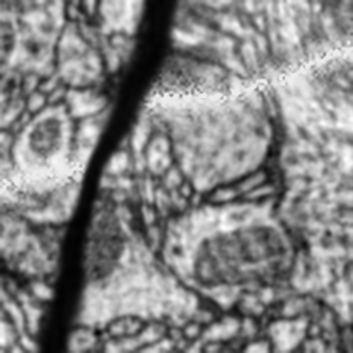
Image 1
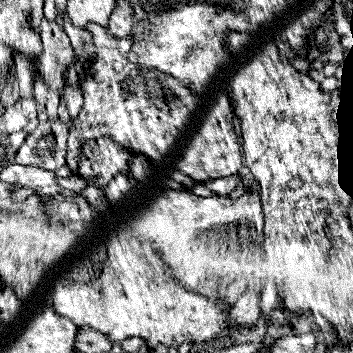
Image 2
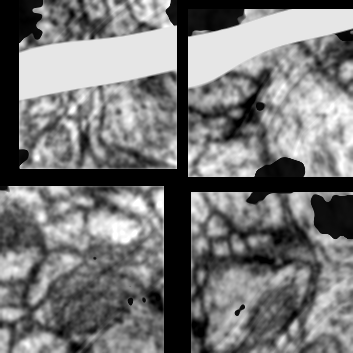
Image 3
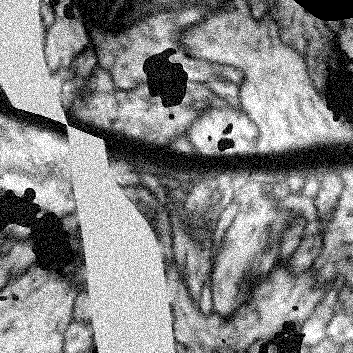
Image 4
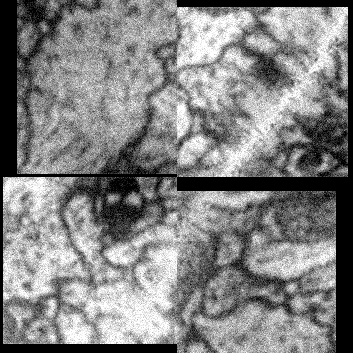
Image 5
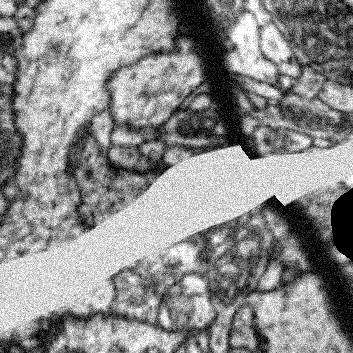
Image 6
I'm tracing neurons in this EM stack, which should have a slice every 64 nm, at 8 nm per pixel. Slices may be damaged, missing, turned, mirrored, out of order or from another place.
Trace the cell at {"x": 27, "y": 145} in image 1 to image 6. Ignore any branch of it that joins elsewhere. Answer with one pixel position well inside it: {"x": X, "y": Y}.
{"x": 270, "y": 139}

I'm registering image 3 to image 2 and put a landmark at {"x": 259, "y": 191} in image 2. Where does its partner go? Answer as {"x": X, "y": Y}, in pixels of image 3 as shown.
{"x": 311, "y": 256}

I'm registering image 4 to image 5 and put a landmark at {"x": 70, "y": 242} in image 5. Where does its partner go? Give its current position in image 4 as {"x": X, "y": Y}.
{"x": 340, "y": 208}

